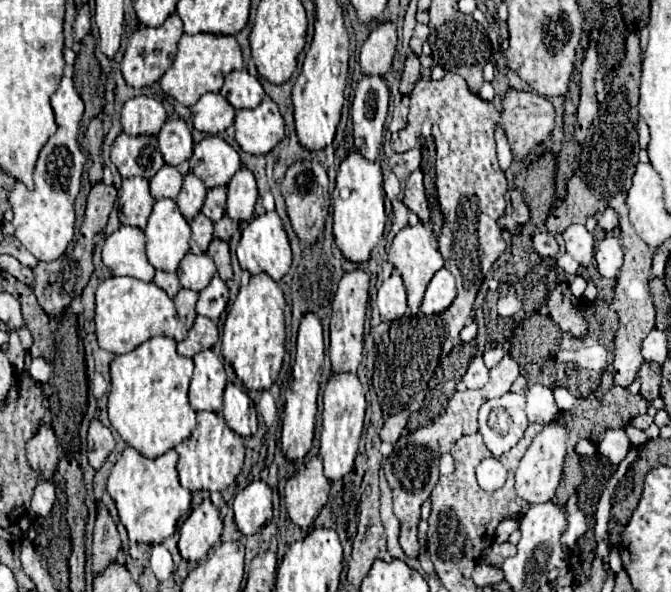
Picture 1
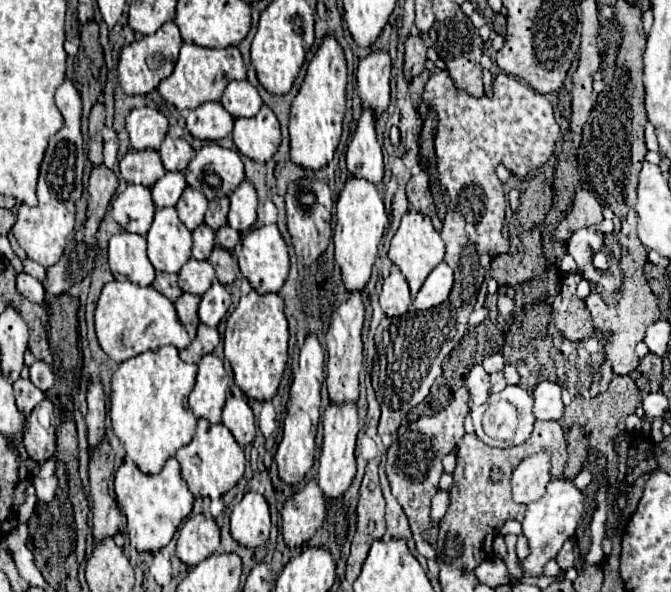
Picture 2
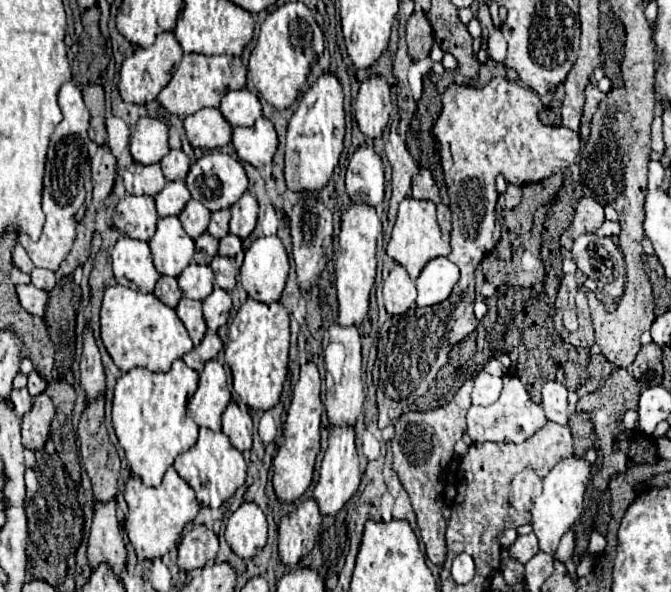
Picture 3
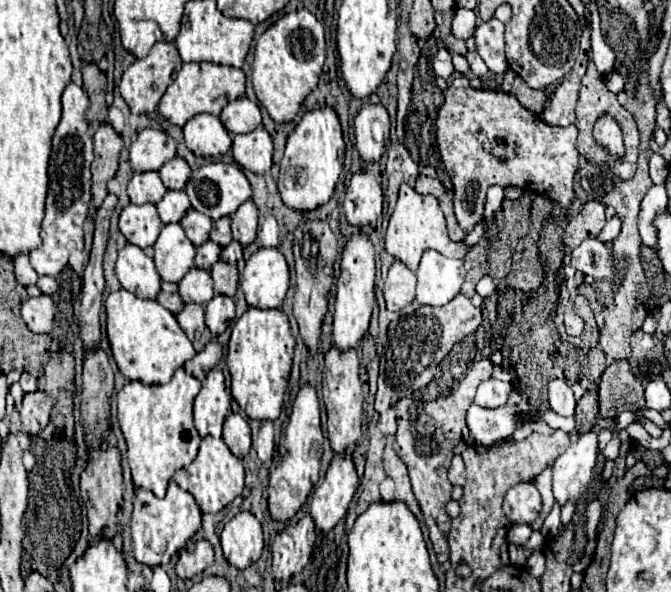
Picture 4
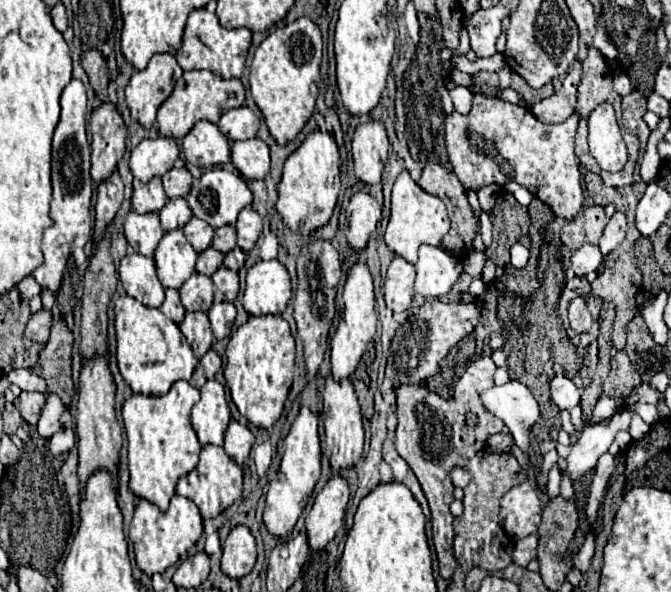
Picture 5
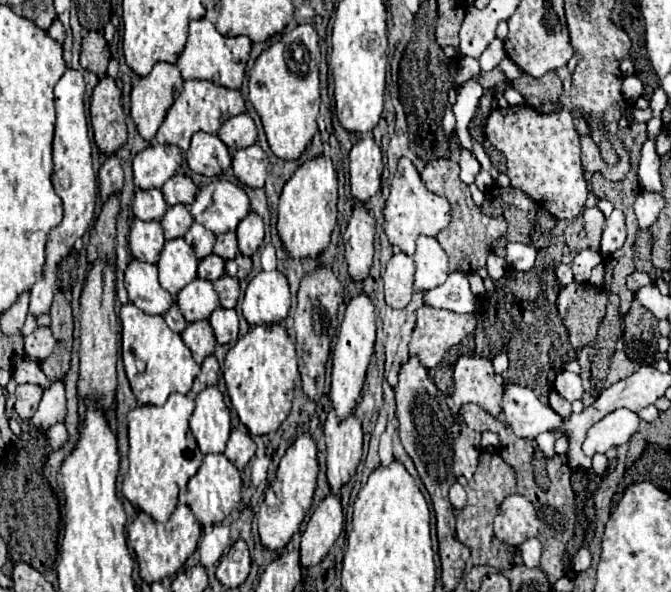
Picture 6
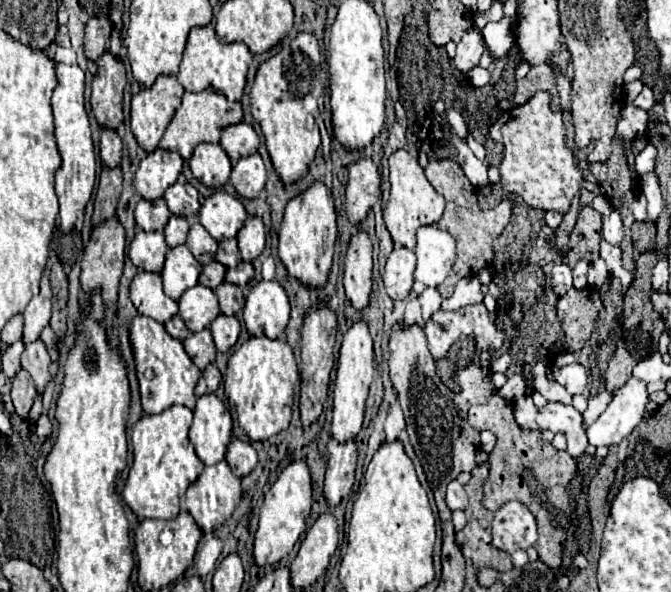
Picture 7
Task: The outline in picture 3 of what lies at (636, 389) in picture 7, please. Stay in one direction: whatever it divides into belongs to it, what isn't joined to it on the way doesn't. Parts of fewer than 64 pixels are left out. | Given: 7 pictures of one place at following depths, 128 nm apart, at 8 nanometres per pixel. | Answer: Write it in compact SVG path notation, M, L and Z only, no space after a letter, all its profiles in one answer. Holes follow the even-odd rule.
M576 456L558 462L544 478L544 492L534 500L534 506L530 510L532 512L530 524L542 552L554 554L560 544L560 538L578 522L584 508L584 490L588 480L590 480L590 466L584 462L584 458L576 458Z

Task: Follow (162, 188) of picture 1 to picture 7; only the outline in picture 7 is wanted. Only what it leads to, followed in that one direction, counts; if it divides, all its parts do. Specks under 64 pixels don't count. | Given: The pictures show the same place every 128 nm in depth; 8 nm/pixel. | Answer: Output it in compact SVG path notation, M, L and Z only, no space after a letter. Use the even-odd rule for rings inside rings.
M170 216L166 228L164 228L164 236L166 236L166 244L172 248L172 246L178 246L178 244L184 244L186 242L186 234L188 234L190 226L186 222L184 216Z

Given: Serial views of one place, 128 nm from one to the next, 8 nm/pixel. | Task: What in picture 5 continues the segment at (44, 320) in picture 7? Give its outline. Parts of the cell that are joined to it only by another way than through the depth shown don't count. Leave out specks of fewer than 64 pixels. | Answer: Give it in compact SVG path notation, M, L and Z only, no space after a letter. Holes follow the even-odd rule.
M72 78L60 98L62 116L52 140L52 204L50 218L54 224L44 230L42 252L44 264L32 274L40 286L50 290L60 288L62 272L66 262L76 246L84 246L92 236L92 216L90 216L90 198L92 198L92 180L90 180L90 142L86 138L86 88L80 80Z

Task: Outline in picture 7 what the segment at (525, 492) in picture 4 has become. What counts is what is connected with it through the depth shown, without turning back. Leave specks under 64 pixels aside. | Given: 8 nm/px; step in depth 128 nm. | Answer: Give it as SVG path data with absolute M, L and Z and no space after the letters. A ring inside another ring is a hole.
M518 500L506 502L492 520L492 544L504 552L526 550L538 540L532 512Z

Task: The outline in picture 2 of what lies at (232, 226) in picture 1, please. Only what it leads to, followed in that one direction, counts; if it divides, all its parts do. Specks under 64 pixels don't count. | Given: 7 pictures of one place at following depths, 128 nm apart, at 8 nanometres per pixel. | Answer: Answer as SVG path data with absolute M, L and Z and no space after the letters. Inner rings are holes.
M228 224L222 226L220 230L216 230L216 246L232 250L240 240L240 232L236 232L234 228L230 228Z

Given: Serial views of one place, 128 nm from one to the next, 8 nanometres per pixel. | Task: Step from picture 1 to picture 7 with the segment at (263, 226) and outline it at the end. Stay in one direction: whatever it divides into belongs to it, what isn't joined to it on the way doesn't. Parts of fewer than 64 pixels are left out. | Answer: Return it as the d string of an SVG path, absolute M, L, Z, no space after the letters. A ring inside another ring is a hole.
M260 280L244 304L244 324L254 336L282 336L290 318L286 290L276 280Z

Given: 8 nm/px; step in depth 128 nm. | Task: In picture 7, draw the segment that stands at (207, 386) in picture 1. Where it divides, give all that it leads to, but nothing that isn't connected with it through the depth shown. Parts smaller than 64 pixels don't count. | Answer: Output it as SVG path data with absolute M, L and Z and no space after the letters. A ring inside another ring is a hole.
M204 394L194 408L194 422L190 426L190 442L204 464L224 460L226 446L232 438L232 418L224 402L216 394Z

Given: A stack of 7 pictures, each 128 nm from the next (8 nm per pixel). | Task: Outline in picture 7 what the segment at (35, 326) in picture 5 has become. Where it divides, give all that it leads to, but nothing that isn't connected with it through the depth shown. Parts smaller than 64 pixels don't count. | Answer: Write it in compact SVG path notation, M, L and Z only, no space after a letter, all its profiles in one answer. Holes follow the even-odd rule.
M40 338L36 342L24 346L24 352L22 352L22 368L28 370L30 376L34 378L38 392L42 392L46 388L46 382L50 378L48 366L50 366L50 354L48 354L46 344Z

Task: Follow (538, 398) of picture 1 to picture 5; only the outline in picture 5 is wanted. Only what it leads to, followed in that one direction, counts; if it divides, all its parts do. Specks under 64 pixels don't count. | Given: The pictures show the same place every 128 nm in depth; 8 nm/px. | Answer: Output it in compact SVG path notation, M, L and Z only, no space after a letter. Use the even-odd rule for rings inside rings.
M556 376L550 382L550 390L552 390L552 402L560 410L572 410L574 406L580 404L580 390L572 384L572 380L564 376Z

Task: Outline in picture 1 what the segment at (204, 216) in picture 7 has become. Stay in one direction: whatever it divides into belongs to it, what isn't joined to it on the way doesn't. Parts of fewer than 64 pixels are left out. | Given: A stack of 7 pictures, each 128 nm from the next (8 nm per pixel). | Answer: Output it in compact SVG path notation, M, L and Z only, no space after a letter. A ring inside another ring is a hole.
M206 136L194 144L194 154L188 160L190 170L202 178L206 188L226 186L232 174L242 166L238 152L220 136Z

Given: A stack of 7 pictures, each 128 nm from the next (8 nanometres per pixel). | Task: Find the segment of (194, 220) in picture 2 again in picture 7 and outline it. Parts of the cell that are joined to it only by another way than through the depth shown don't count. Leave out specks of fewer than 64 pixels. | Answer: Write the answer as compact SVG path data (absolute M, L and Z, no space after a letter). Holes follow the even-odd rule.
M194 222L194 224L190 226L186 246L190 248L190 252L194 254L194 258L196 258L200 264L208 264L208 262L214 260L218 242L212 240L212 236L208 236L208 232L204 232L204 226L202 226L200 222Z

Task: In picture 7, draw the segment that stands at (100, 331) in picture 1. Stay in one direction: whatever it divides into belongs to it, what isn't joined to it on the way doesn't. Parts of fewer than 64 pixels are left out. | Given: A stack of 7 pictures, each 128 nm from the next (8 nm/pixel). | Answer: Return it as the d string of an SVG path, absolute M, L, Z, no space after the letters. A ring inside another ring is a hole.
M136 314L128 322L130 330L130 346L134 350L134 364L136 364L136 378L140 384L140 400L146 414L158 414L164 412L172 404L182 404L188 408L194 408L196 396L194 386L202 372L192 364L190 356L186 354L180 340L168 336L166 328L142 314Z

